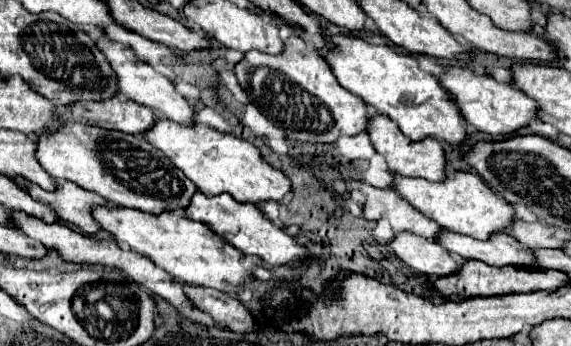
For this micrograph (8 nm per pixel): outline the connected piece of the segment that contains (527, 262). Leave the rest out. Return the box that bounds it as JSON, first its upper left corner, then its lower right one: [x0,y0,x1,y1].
[436,229,534,267]

